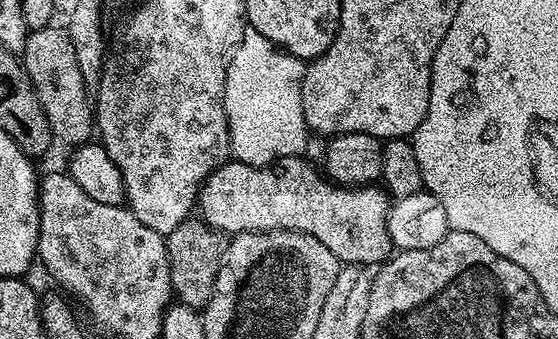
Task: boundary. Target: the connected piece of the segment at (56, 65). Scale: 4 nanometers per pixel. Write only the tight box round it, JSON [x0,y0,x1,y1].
[22,26,94,146]

